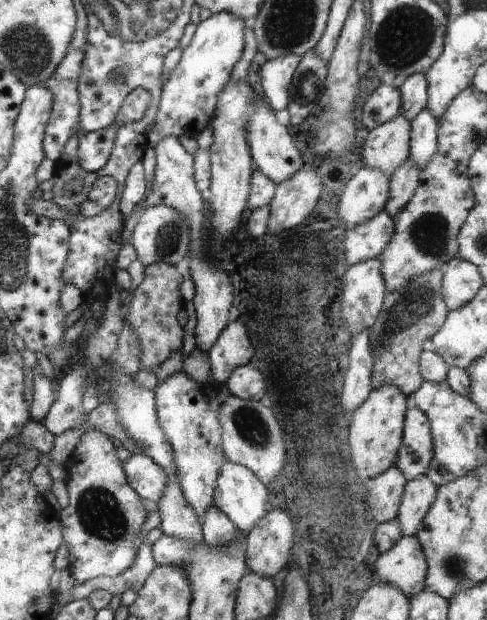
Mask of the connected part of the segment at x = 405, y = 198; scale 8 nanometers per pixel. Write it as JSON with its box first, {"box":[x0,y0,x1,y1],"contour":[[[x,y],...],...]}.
{"box":[383,158,422,219],"contour":[[[408,158],[390,177],[388,201],[383,209],[392,219],[412,199],[422,170]]]}

